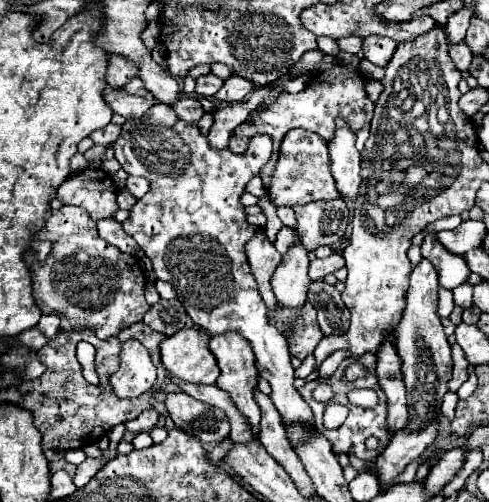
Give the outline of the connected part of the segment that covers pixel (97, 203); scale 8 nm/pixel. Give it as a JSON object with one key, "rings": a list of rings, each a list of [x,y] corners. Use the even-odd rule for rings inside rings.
{"rings":[[[76,173],[58,187],[58,199],[64,205],[78,205],[86,209],[94,221],[112,217],[118,209],[116,189],[110,177],[92,179],[86,173]]]}

